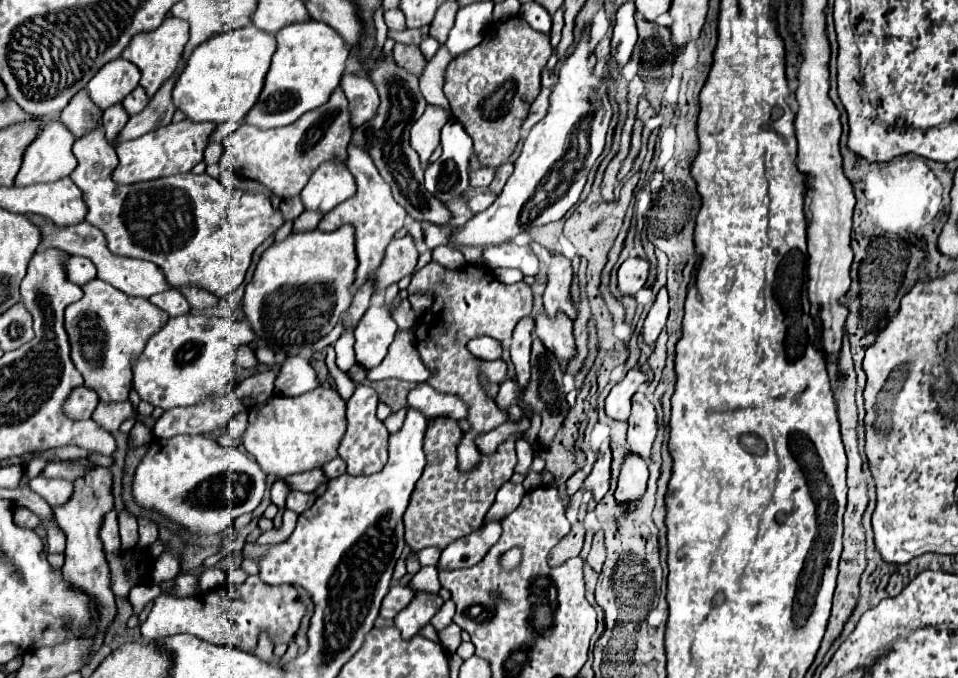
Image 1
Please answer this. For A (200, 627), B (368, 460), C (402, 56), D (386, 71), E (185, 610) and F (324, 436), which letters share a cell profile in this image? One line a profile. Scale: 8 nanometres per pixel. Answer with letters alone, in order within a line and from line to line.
A E
B
C
D
F

